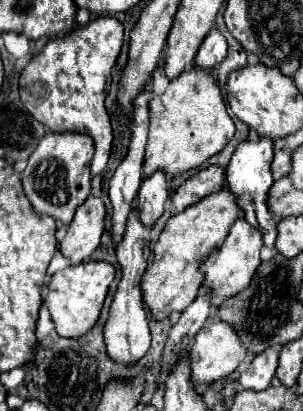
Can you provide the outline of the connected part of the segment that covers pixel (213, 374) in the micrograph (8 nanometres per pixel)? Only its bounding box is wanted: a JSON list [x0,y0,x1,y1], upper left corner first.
[190,319,246,383]

